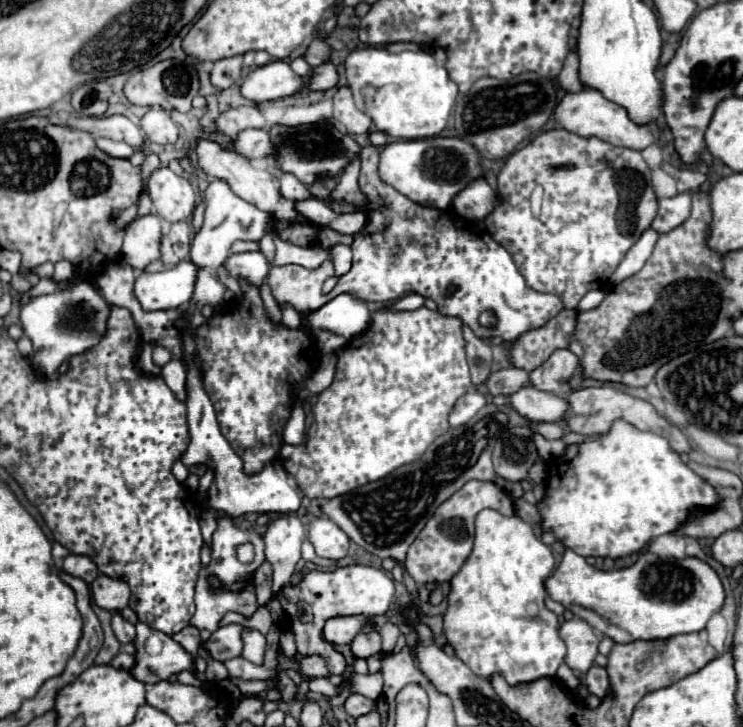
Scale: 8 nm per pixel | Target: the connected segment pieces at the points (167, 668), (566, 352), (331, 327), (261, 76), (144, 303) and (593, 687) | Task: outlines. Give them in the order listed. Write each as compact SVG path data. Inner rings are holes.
M145 623L137 625L137 637L135 637L135 647L137 647L137 665L131 669L131 673L143 681L143 683L159 683L169 679L171 675L177 675L185 669L193 669L193 655L185 651L177 641L173 641L169 635L151 629ZM157 635L163 641L163 649L157 655L149 655L145 651L145 641L147 637Z
M557 349L541 367L531 371L533 387L555 395L565 395L563 391L567 389L567 381L571 379L577 361L579 359L571 349Z
M341 293L319 309L307 313L303 323L307 323L311 331L331 331L345 339L353 339L369 327L371 309L367 301L351 293Z
M273 61L263 67L255 67L241 81L241 95L255 103L291 97L303 89L305 79L299 77L285 61Z
M191 261L179 263L163 273L143 273L135 281L135 297L143 311L167 311L189 303L195 291L197 267Z
M593 665L589 671L587 671L587 677L585 677L585 685L589 689L589 693L597 695L597 697L605 697L609 693L609 677L607 677L607 671L599 665Z

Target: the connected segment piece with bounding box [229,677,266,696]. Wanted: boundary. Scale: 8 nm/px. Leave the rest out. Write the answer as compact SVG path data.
M229 677L229 679L240 689L242 694L248 696L259 694L260 689L263 689L263 686L266 686L266 682L262 680L244 681L239 678L232 678L232 677Z

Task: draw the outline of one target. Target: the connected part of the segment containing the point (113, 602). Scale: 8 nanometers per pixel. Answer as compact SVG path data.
M99 575L91 583L91 593L93 599L99 607L107 611L121 611L129 603L129 585L123 579L113 579L107 575Z

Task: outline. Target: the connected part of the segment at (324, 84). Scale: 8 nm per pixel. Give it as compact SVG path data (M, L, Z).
M321 63L319 67L313 69L313 77L307 85L309 91L325 91L325 89L331 89L337 85L337 71L335 71L335 65L331 63Z

